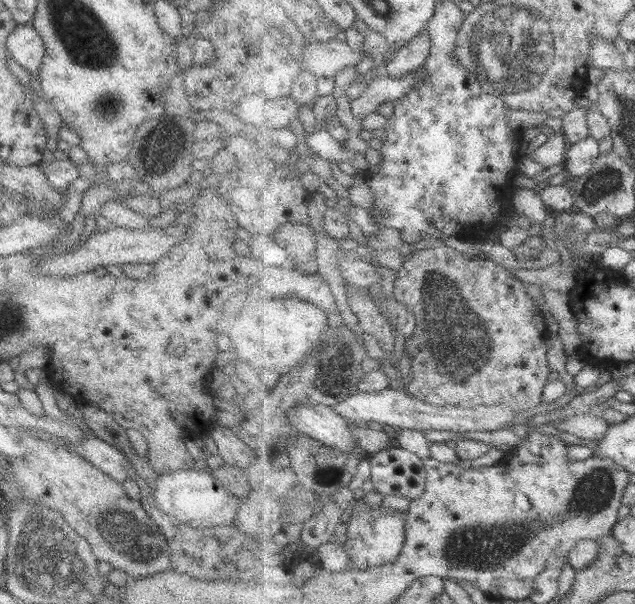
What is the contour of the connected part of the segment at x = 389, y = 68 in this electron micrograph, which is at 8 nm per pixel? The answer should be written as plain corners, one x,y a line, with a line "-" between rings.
426,31
411,39
404,47
393,54
393,59
385,62
382,73
391,77
402,77
410,72
417,72
427,63
431,49
432,36

